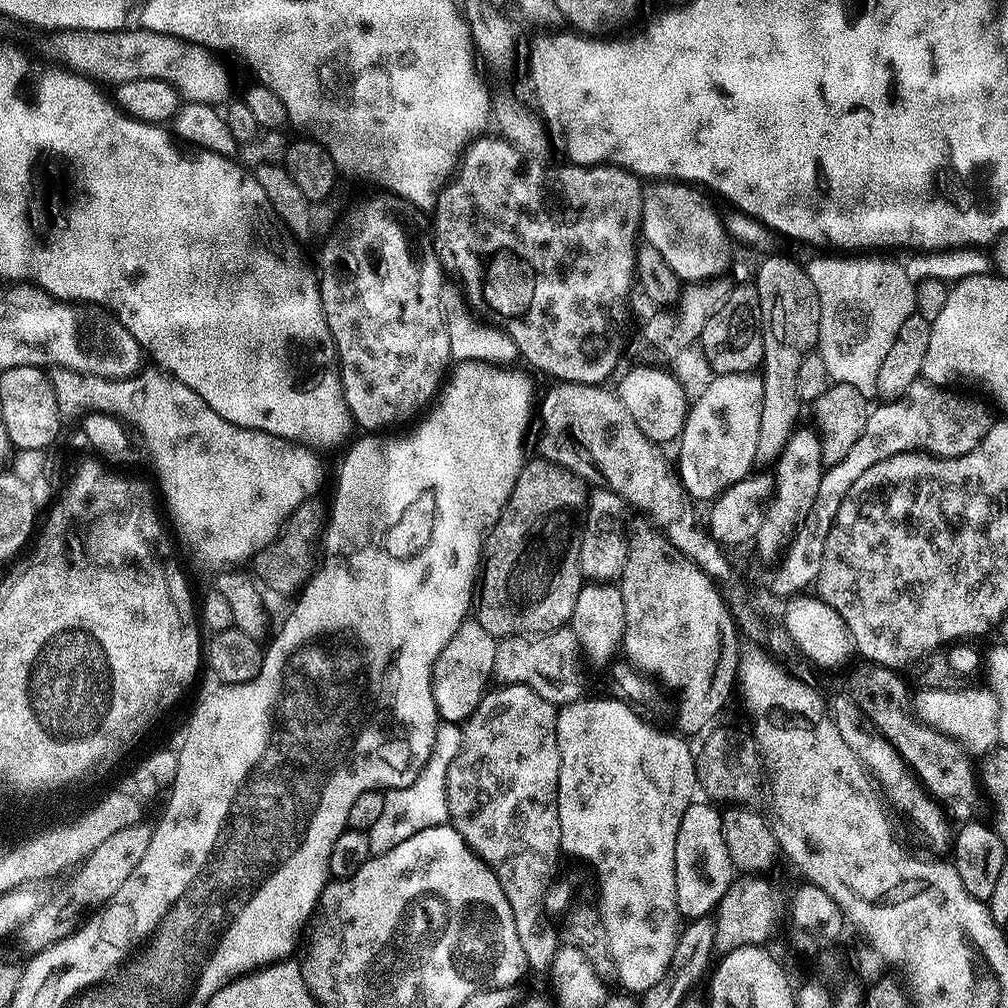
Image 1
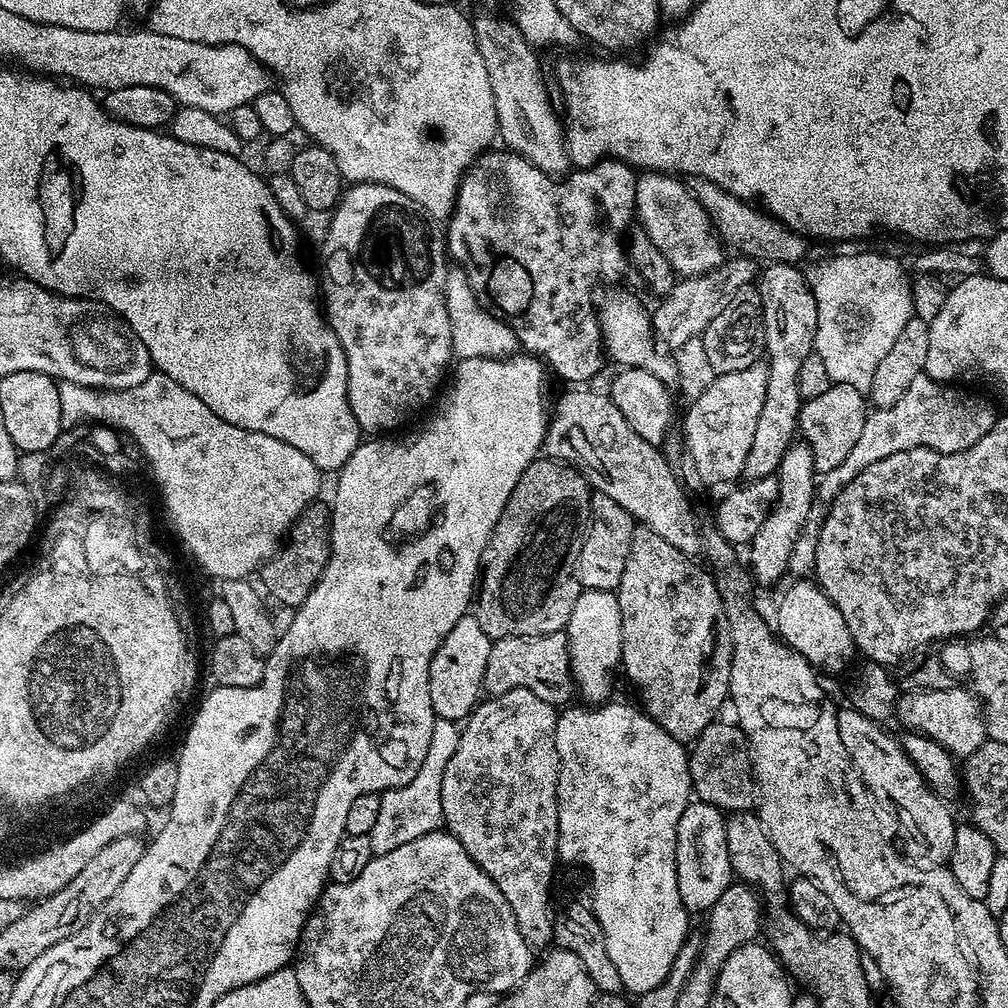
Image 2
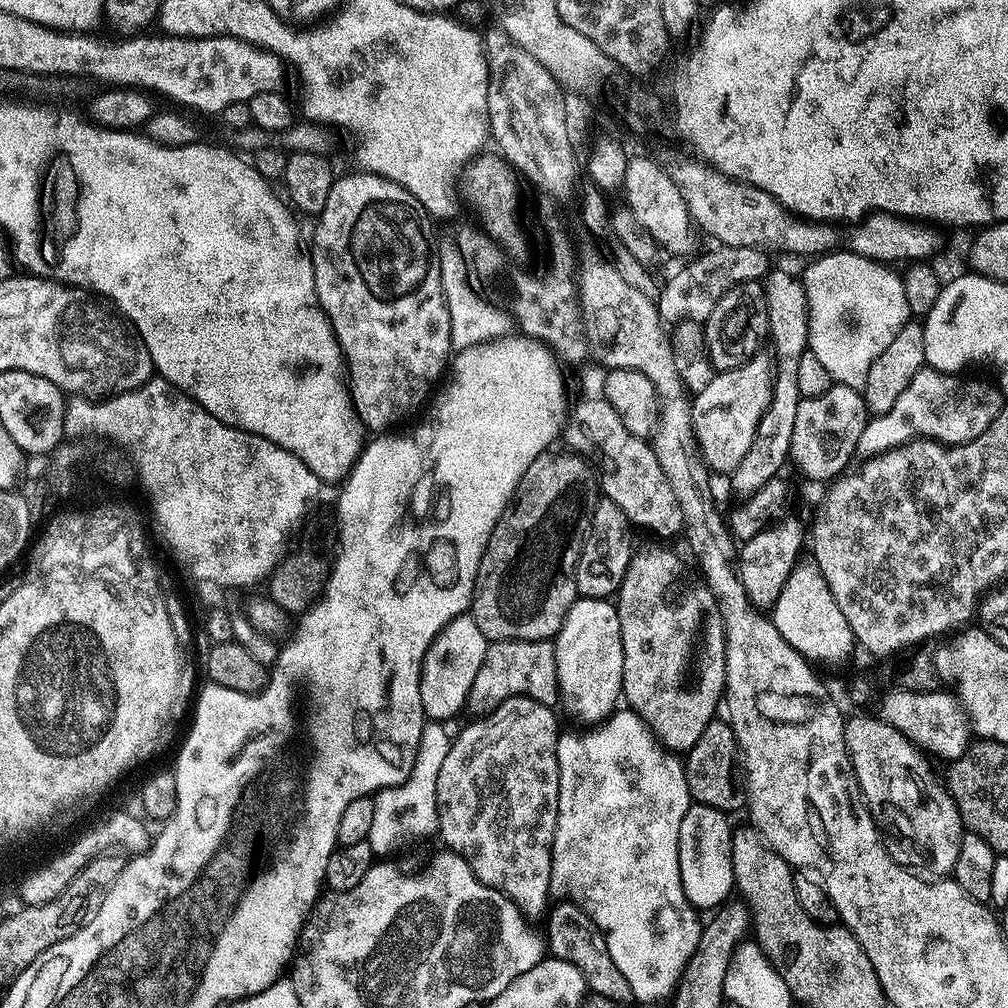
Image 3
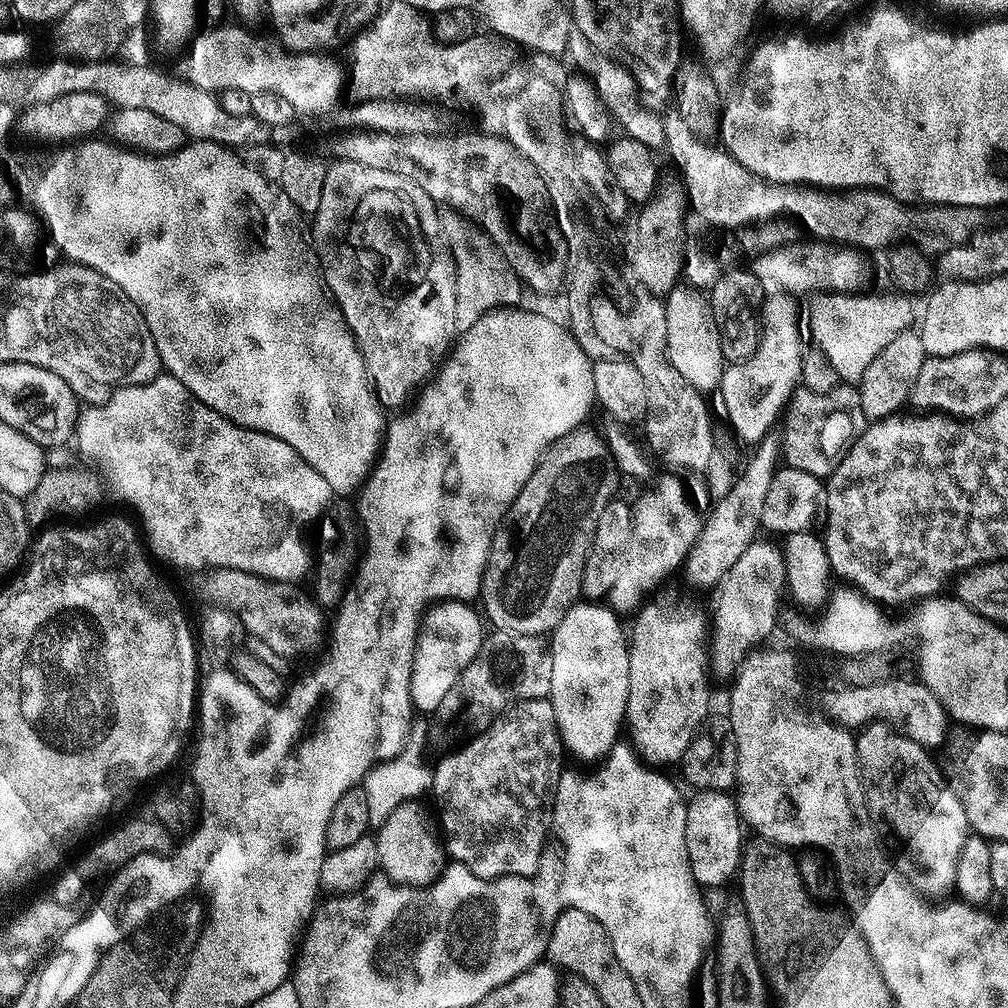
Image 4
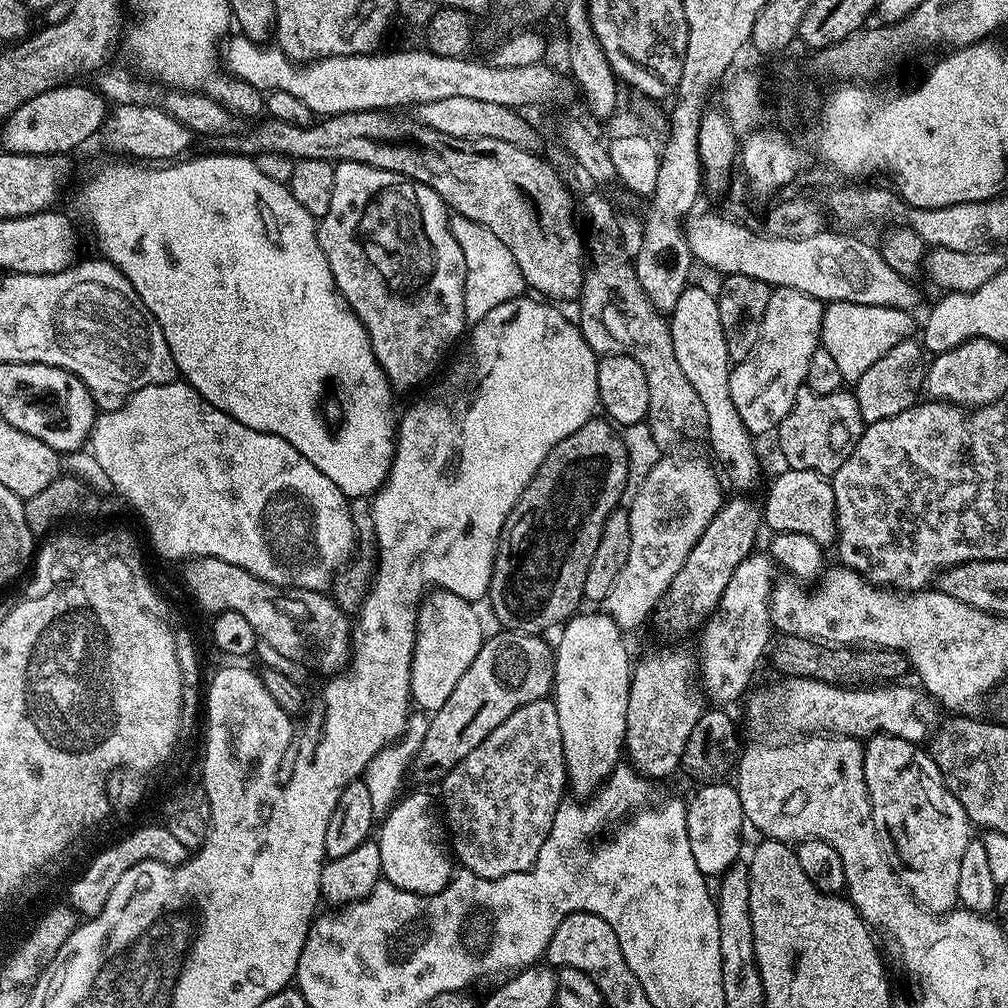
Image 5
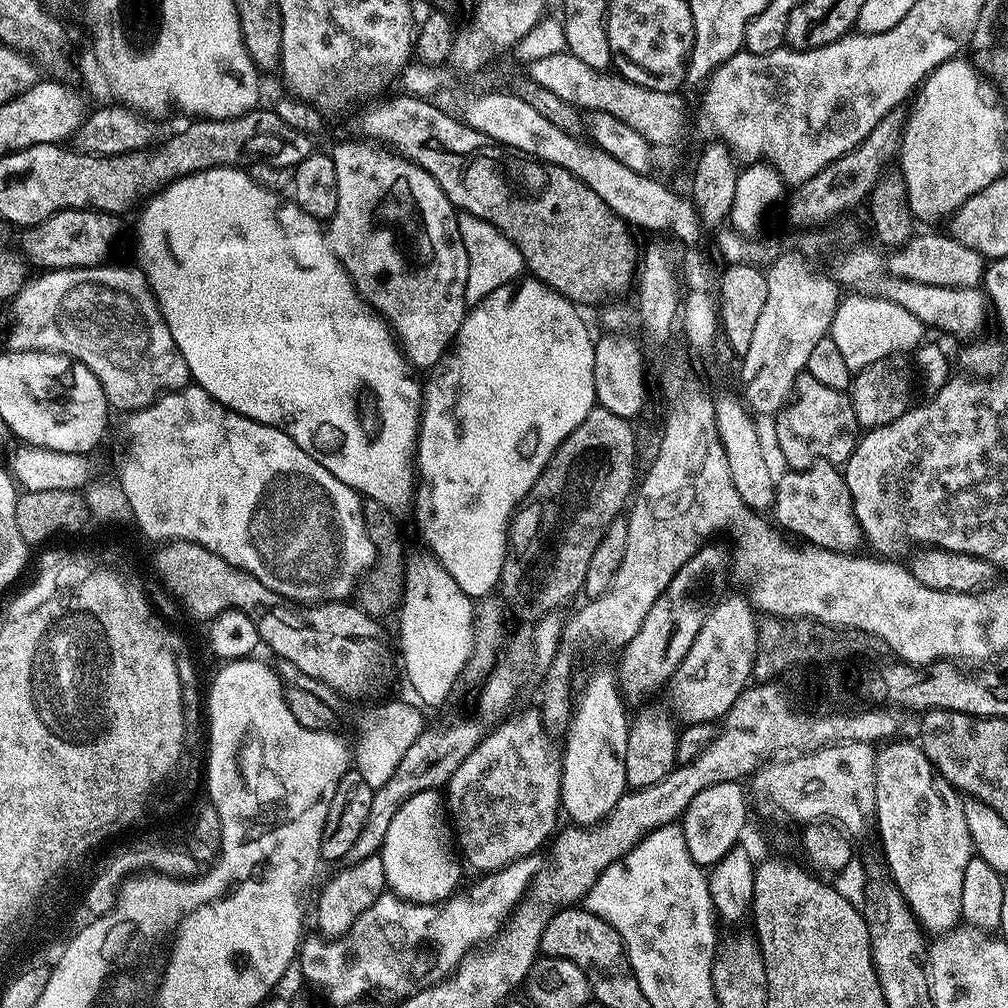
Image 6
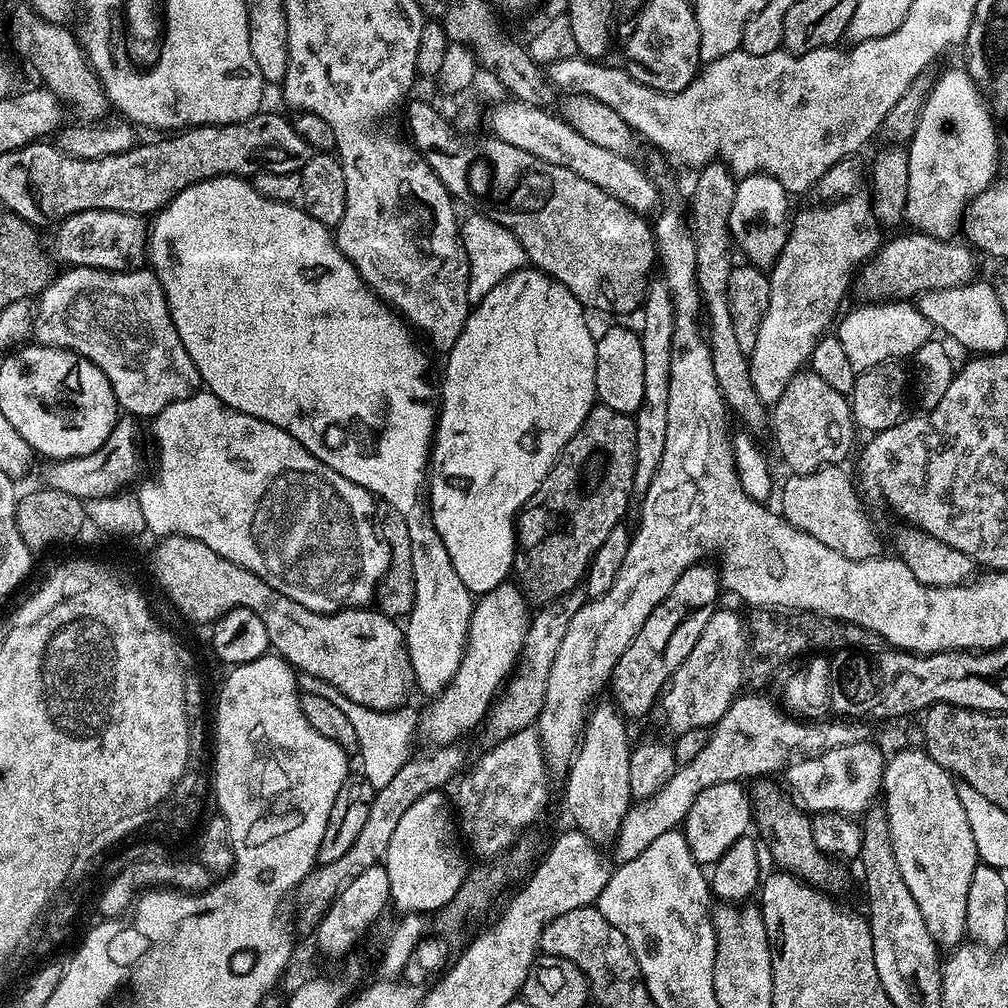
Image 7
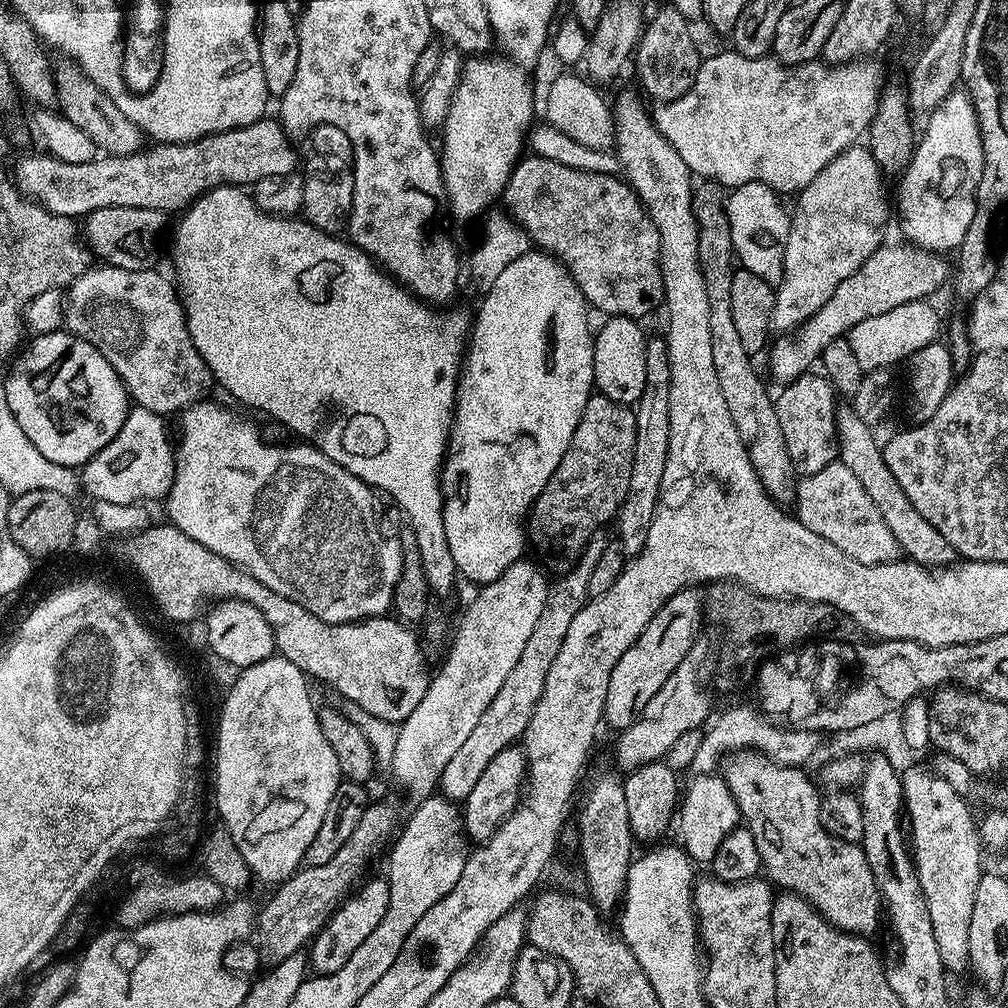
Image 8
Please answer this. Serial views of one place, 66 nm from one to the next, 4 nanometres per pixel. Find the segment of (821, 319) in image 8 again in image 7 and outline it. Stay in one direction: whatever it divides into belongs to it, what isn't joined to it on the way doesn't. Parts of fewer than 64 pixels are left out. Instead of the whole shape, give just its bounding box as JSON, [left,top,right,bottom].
[858,230,977,302]

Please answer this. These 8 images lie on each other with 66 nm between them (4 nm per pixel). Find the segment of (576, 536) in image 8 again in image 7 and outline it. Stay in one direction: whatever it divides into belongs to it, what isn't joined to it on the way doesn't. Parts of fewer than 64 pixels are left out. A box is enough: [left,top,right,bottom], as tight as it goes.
[512,403,636,606]

